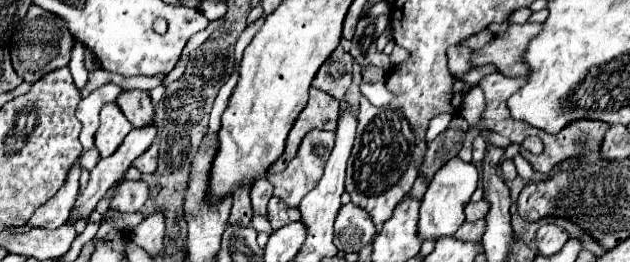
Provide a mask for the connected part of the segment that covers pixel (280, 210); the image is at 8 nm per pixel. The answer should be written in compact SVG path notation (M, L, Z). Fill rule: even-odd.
M271 198L269 200L269 206L267 206L267 216L269 216L269 222L271 222L271 228L273 230L279 230L281 226L289 224L289 222L295 222L299 220L299 208L289 208L285 202L281 202L279 198Z

